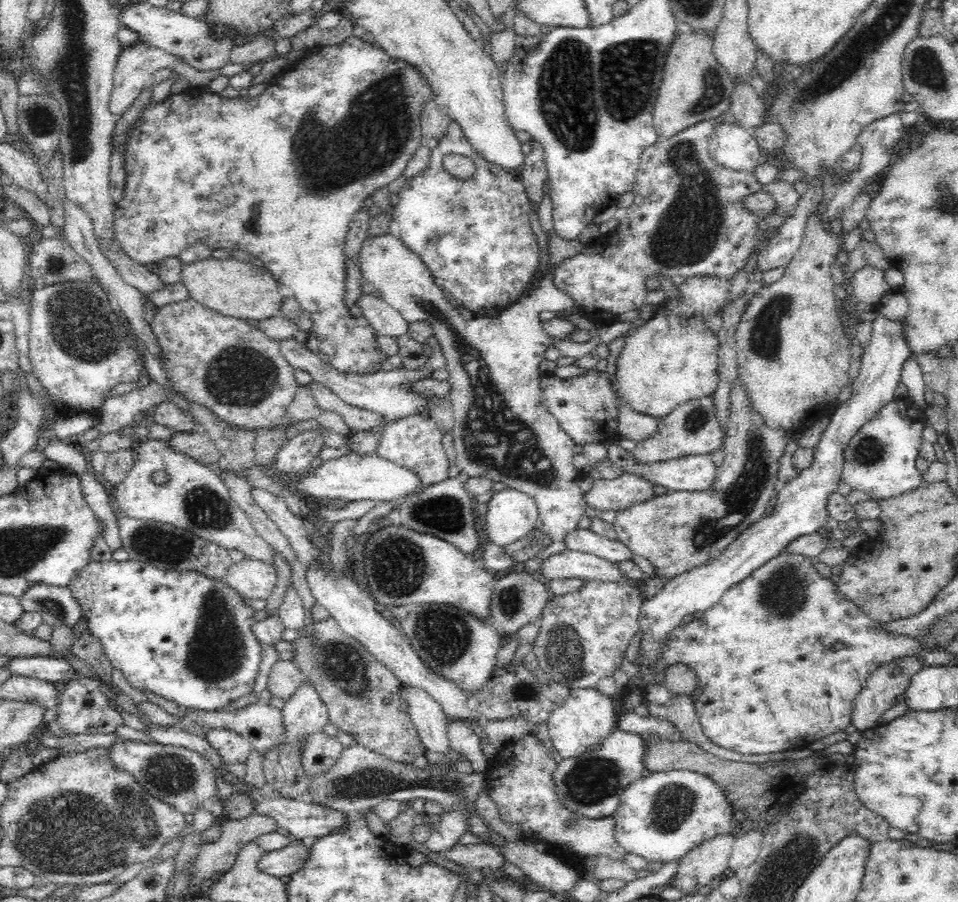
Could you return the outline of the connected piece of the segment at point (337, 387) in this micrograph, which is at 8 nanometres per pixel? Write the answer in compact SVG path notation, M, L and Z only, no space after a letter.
M295 339L282 340L278 341L278 343L280 343L280 349L282 349L282 355L286 357L286 360L288 360L288 363L290 363L290 366L292 366L294 370L306 371L314 380L334 391L334 394L338 395L340 400L344 400L344 402L352 406L364 408L364 410L372 410L372 412L381 414L389 422L397 421L400 420L400 418L410 415L429 416L425 407L427 403L430 402L431 397L416 394L411 390L411 384L414 382L418 383L420 380L426 380L426 378L432 378L432 373L439 370L439 368L445 368L445 364L447 363L441 346L437 344L432 349L432 355L428 357L428 362L424 364L424 368L420 368L418 371L401 367L394 368L390 370L390 372L376 370L376 372L368 372L368 374L344 374L328 366L321 358L318 358L305 343L297 342Z

